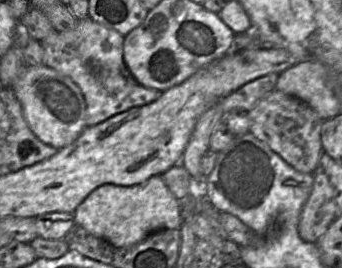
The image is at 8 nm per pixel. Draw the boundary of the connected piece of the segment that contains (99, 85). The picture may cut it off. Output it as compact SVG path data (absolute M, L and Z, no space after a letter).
M90 17L78 20L74 30L54 32L43 41L44 65L70 78L81 90L86 103L86 125L94 126L134 107L144 106L158 99L162 92L145 88L132 76L123 59L124 36L116 30L94 22Z

